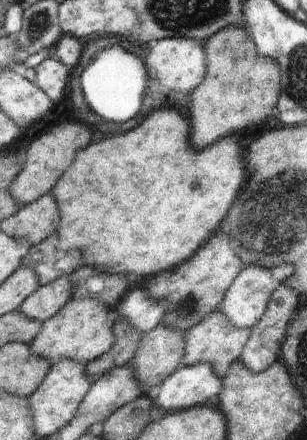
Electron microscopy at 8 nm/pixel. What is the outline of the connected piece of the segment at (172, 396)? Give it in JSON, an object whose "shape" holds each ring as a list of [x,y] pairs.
{"shape":[[[206,362],[178,368],[153,393],[153,403],[165,413],[212,403],[223,391],[223,378]]]}

